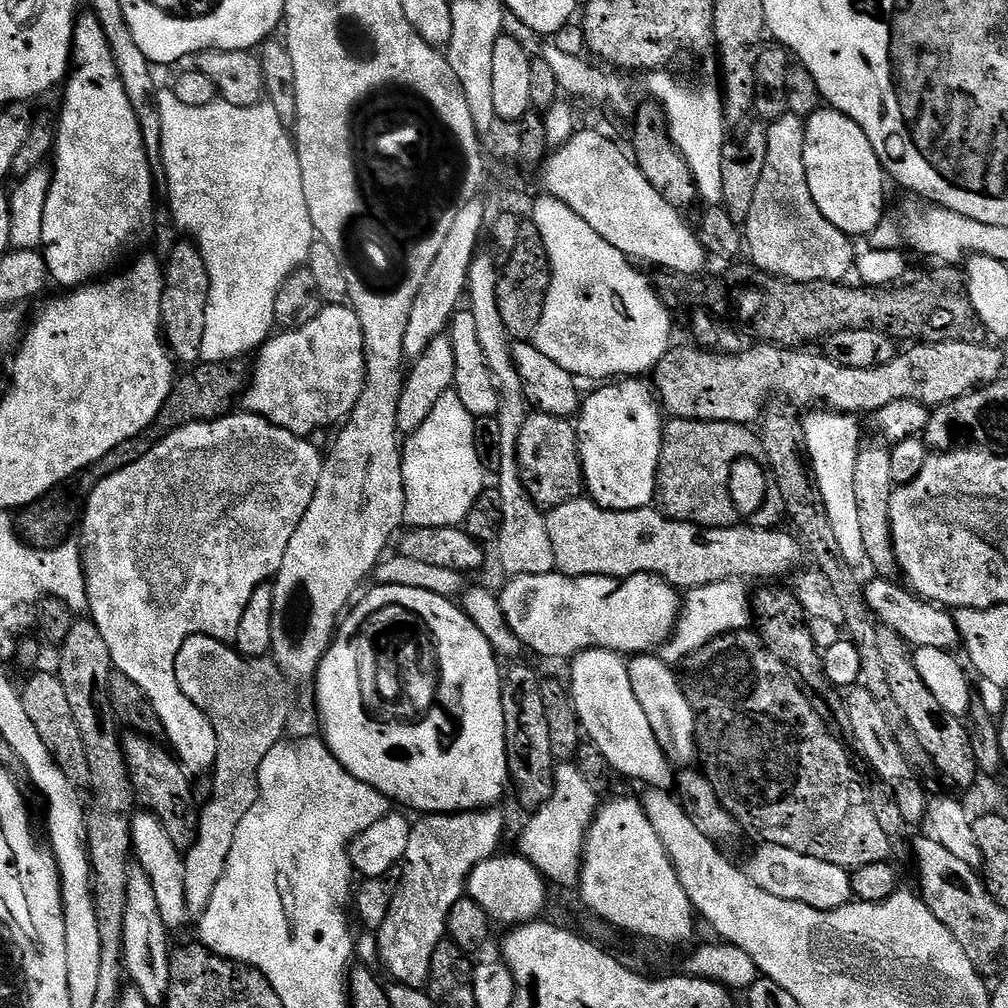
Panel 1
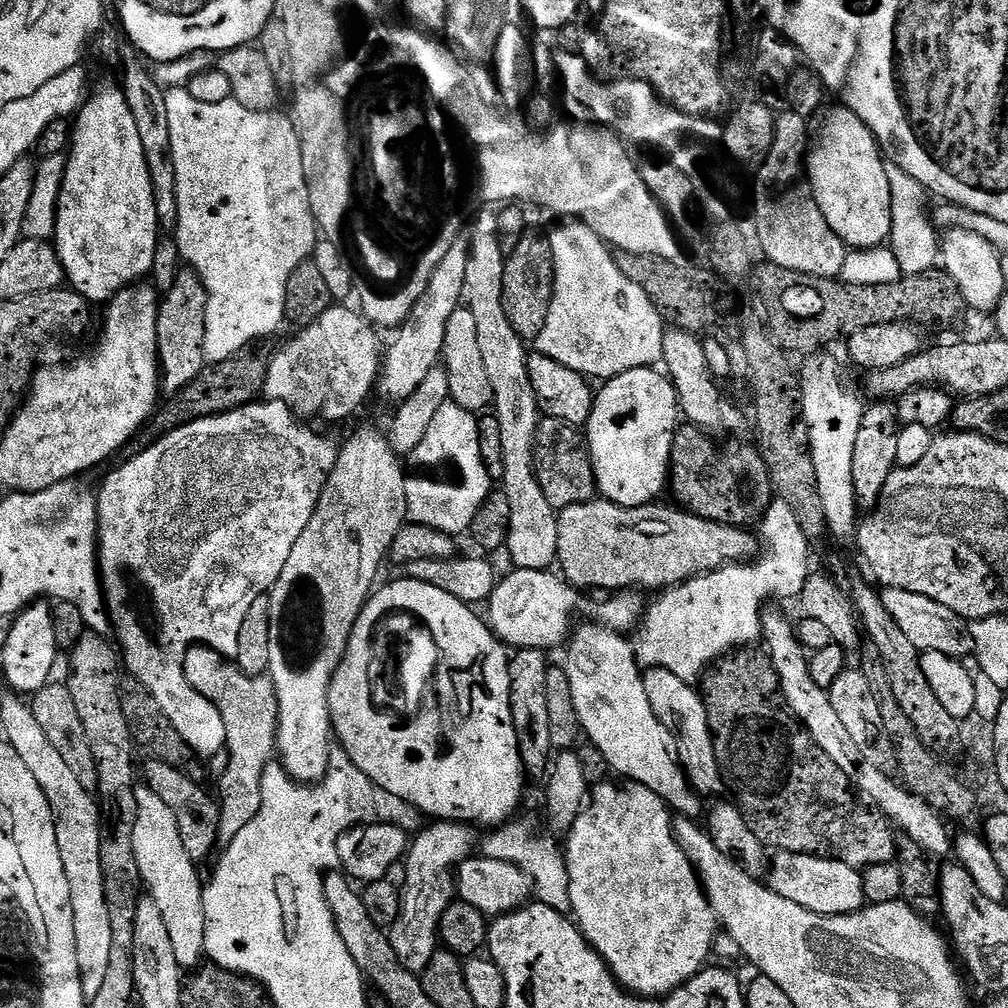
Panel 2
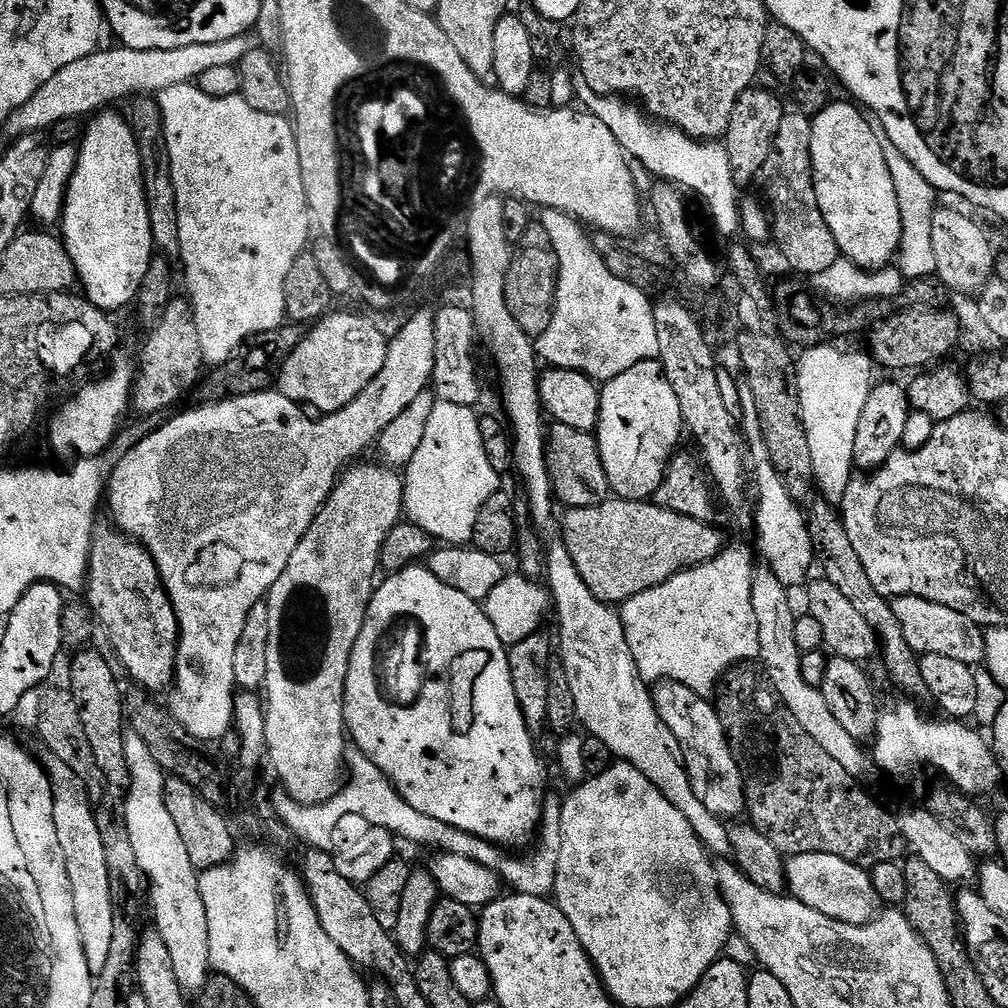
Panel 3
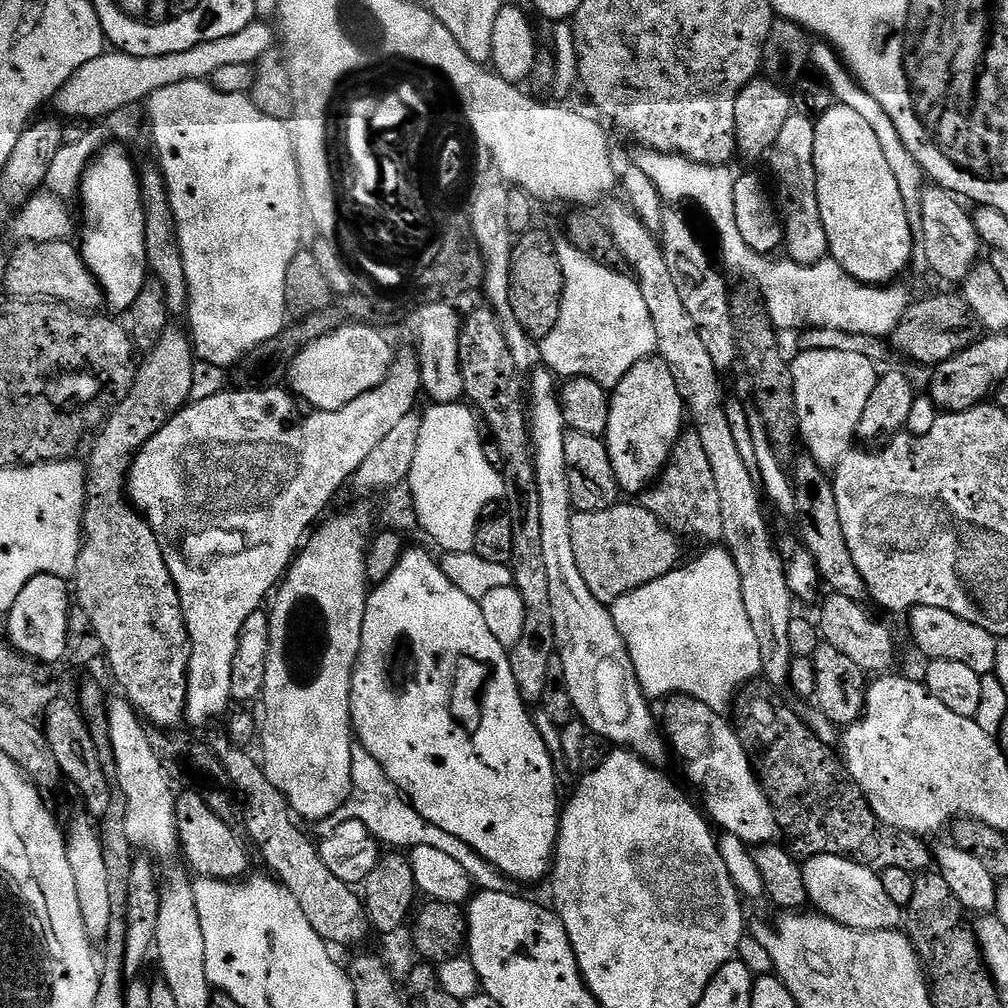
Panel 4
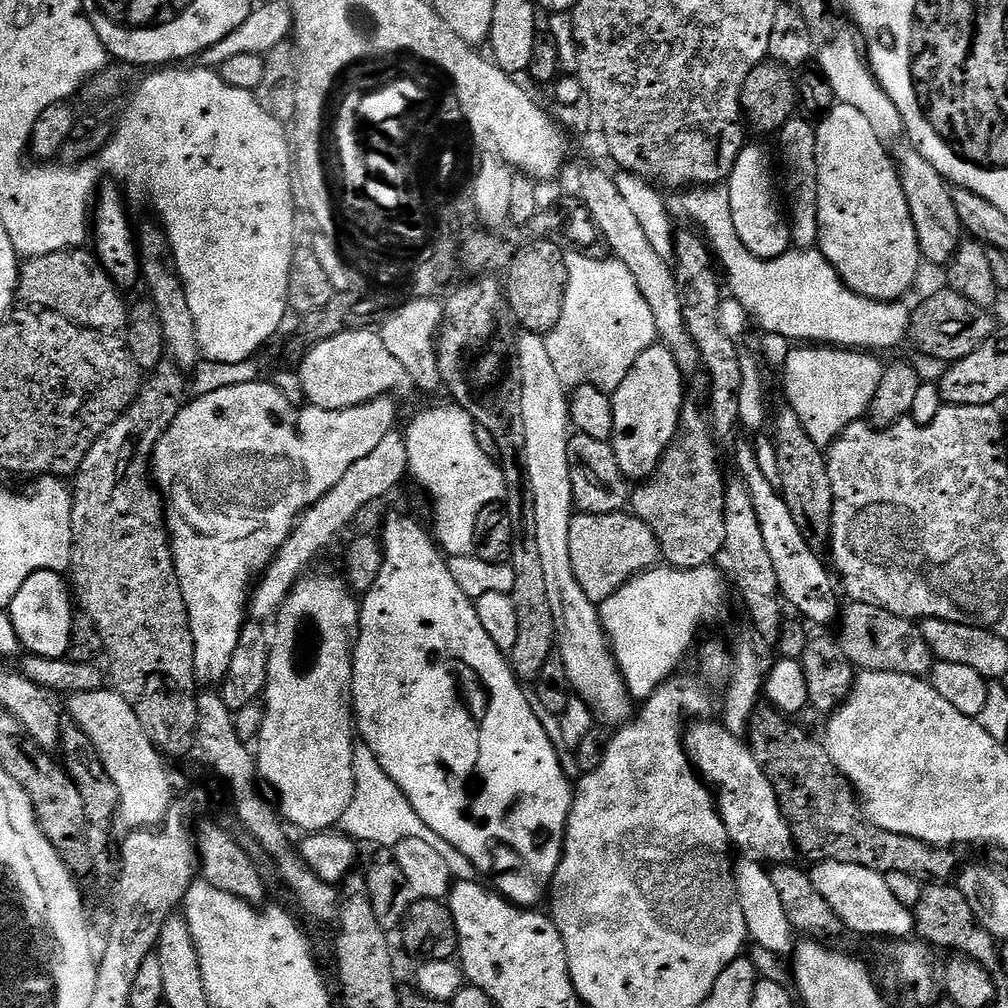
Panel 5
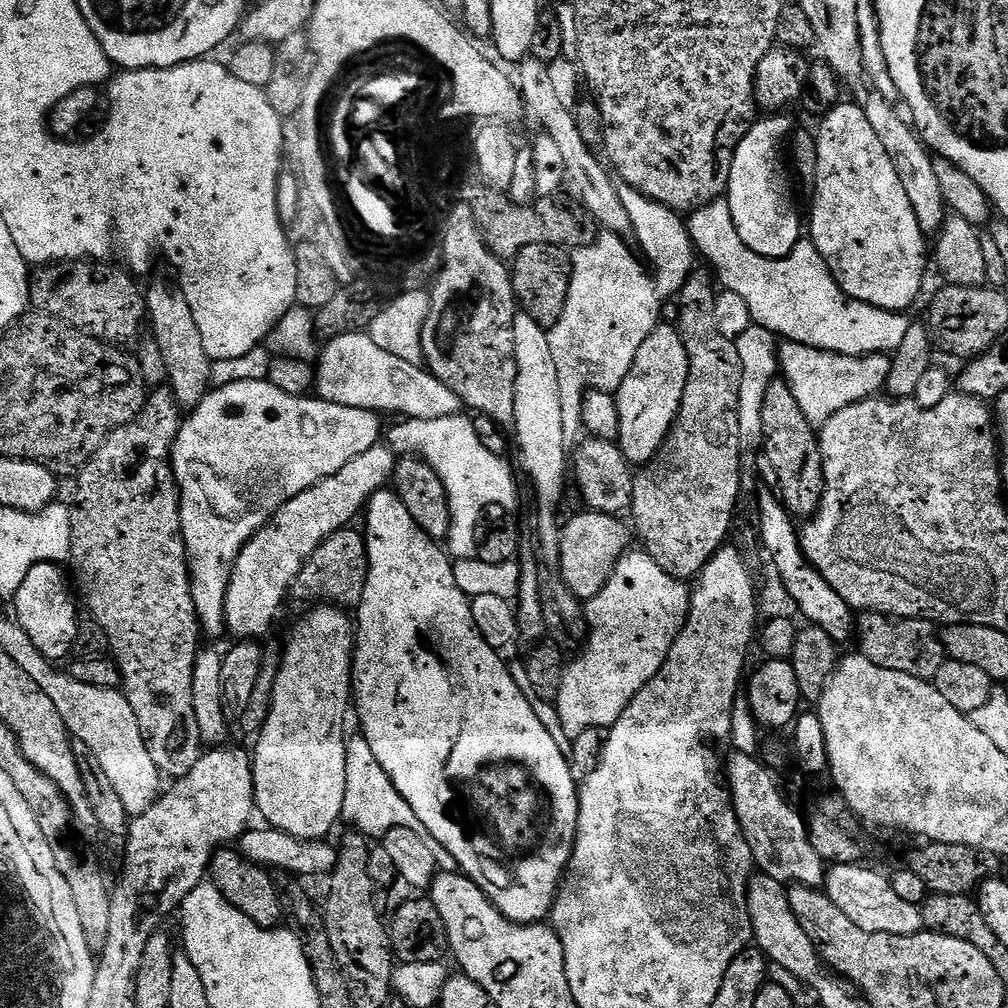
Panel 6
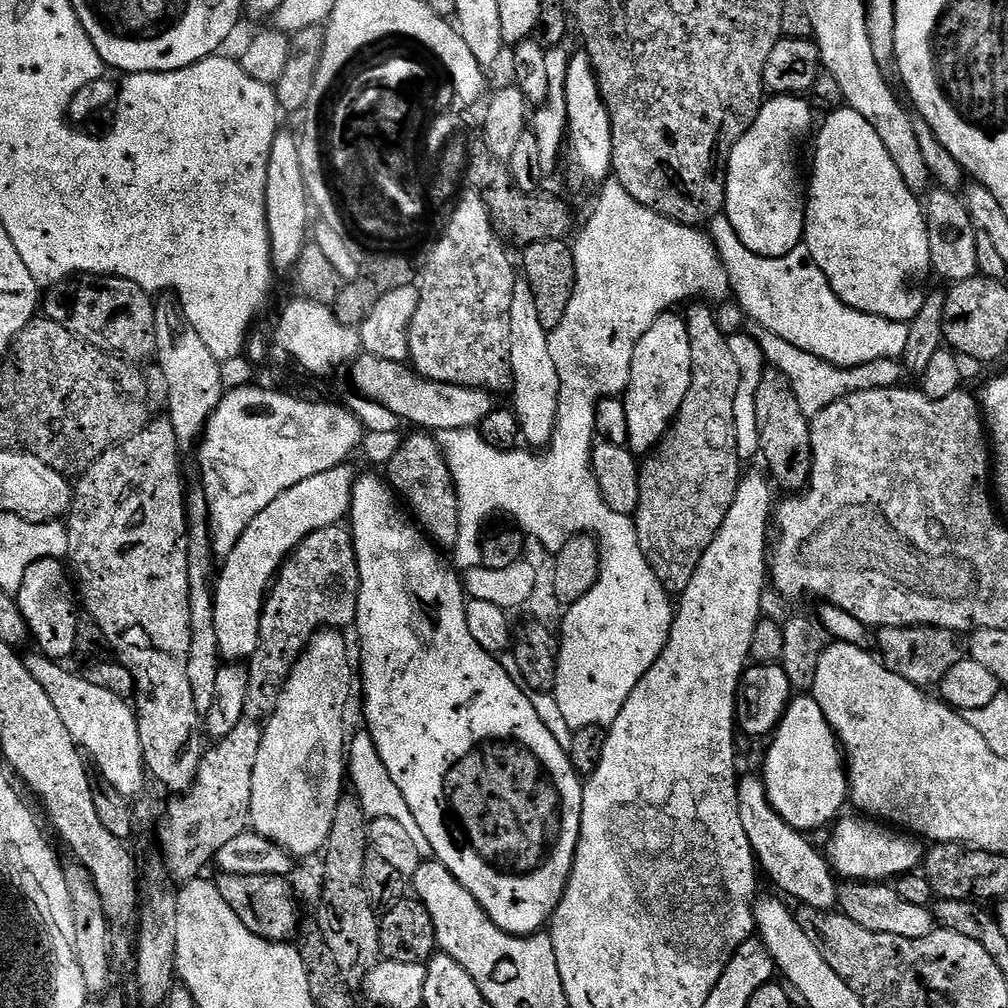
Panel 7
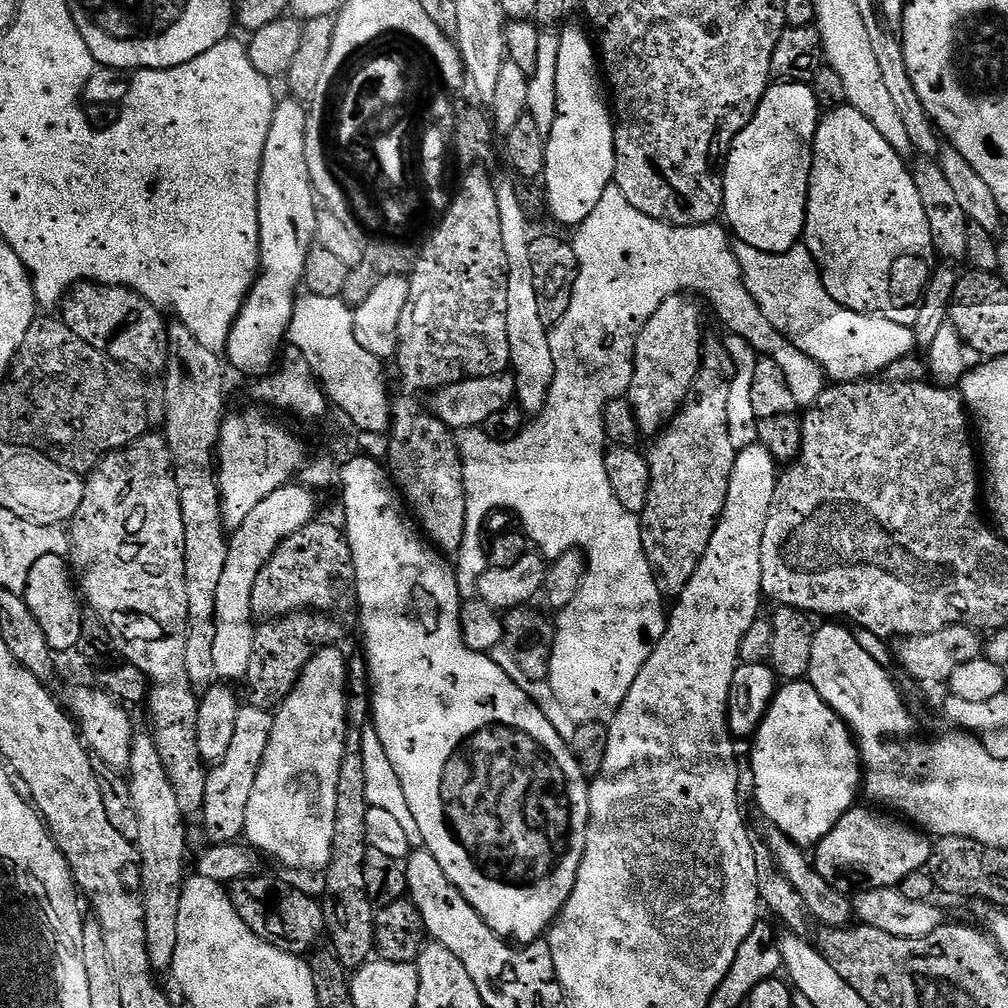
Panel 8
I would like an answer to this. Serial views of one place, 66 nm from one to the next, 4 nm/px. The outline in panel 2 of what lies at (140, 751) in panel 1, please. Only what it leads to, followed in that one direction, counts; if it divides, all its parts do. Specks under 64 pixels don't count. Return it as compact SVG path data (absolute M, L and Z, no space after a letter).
M151 758L145 759L145 764L142 764L142 780L143 783L150 789L154 790L154 794L158 794L158 798L162 798L162 802L166 802L166 806L170 808L170 814L174 816L174 822L177 823L178 834L182 838L182 846L186 846L186 854L190 854L190 858L194 861L203 861L202 858L212 848L212 840L217 839L218 829L220 826L220 809L217 801L208 797L208 792L204 788L199 788L190 777L187 776L187 771L184 768L175 768L161 760Z

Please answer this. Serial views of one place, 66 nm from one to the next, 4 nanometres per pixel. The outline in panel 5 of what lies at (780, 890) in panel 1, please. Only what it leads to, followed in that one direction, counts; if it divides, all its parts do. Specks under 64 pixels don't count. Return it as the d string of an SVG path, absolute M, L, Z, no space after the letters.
M821 860L815 865L816 869L811 869L810 875L814 882L814 890L826 898L830 904L830 910L838 914L841 925L852 932L857 932L860 936L892 936L888 938L908 938L914 932L914 912L913 909L902 906L902 902L897 902L894 894L886 887L883 875L874 870L866 870L866 866L850 866L846 862L834 862L833 860Z

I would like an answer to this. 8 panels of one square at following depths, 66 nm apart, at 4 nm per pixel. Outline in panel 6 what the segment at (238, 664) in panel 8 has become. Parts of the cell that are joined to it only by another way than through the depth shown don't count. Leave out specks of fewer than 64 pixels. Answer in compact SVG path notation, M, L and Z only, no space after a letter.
M381 442L374 445L366 454L354 458L354 462L346 462L338 474L310 486L302 494L290 498L278 511L273 514L271 521L262 529L255 532L238 554L238 558L232 567L230 582L226 590L226 606L224 607L224 622L229 633L233 632L236 638L261 638L272 628L272 623L276 620L276 615L280 612L280 607L284 604L284 599L290 596L296 583L296 578L302 566L312 556L318 546L330 534L334 534L340 528L347 528L353 523L352 519L356 515L365 511L368 500L375 492L381 491L384 484L393 479L396 475L396 462L398 456L393 452L387 443Z

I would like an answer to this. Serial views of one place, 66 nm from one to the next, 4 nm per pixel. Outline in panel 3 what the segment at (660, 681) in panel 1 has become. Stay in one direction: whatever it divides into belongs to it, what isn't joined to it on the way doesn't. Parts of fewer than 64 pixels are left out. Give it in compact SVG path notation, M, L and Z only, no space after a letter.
M663 681L652 693L659 717L678 739L687 778L702 806L724 820L732 820L730 818L738 814L743 815L747 809L743 772L729 746L715 705L707 697L694 694L689 687L672 681Z

